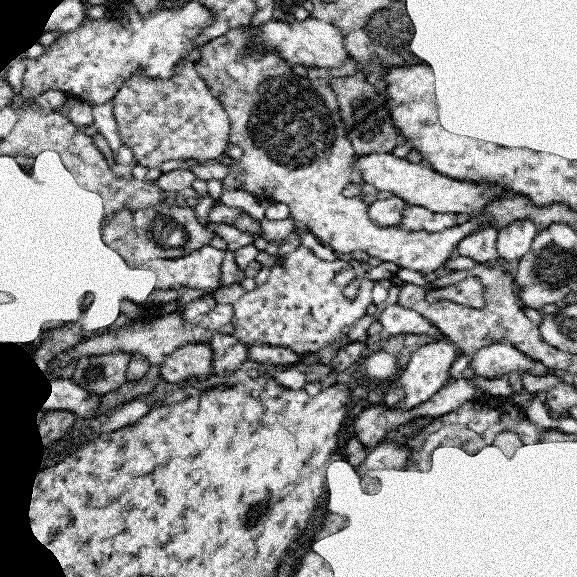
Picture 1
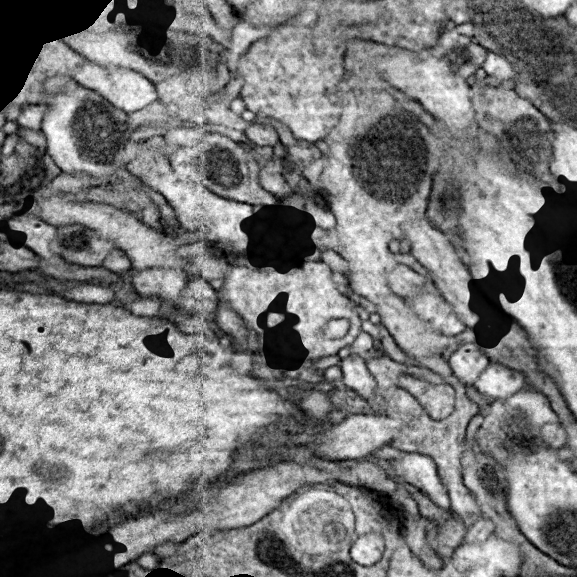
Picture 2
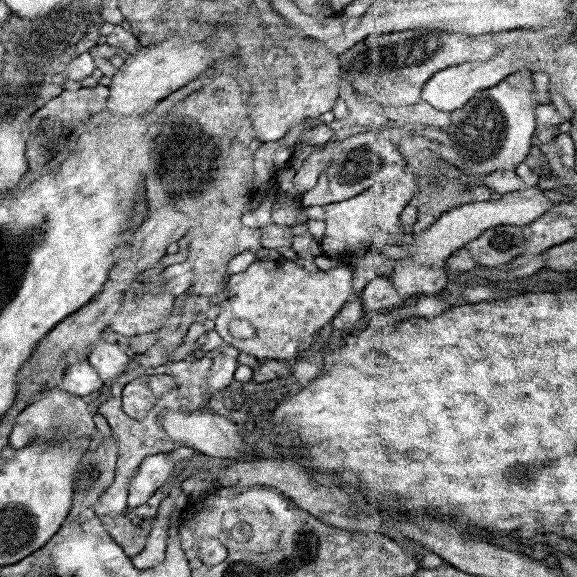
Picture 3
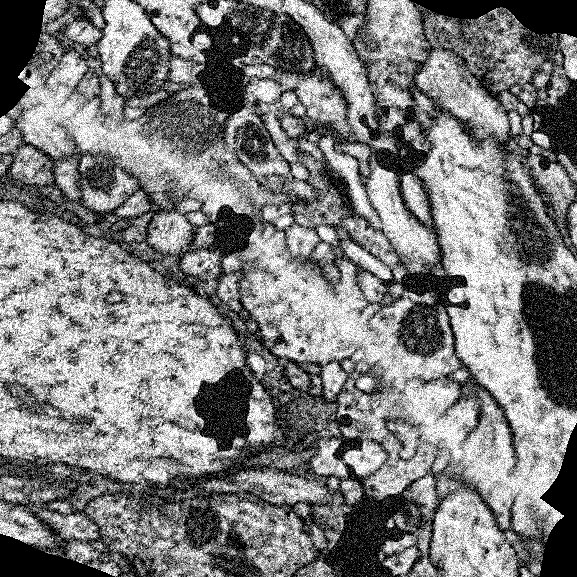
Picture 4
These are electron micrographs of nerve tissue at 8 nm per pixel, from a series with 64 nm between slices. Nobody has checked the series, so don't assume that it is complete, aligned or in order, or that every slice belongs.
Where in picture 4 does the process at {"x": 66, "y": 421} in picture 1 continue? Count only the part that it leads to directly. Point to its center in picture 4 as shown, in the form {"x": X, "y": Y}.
{"x": 29, "y": 165}

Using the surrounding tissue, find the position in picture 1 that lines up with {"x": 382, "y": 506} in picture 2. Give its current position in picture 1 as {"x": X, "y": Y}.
{"x": 493, "y": 408}

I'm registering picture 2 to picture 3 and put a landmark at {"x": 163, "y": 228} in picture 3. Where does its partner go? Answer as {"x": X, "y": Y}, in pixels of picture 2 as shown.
{"x": 413, "y": 228}

